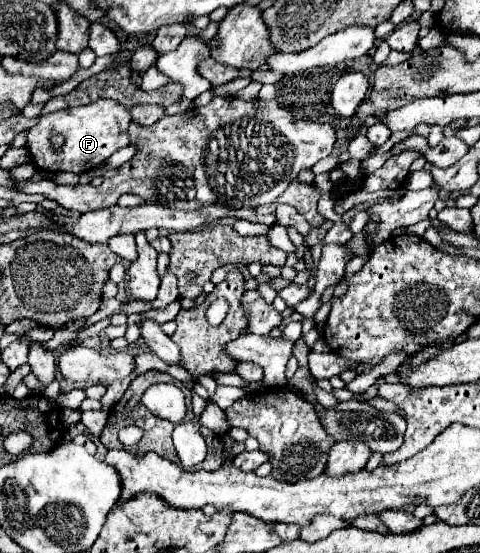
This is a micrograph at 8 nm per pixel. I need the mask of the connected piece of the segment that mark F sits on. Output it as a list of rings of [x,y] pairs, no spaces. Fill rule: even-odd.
[[[98,99],[98,103],[90,103],[84,107],[70,107],[56,113],[46,113],[40,117],[38,125],[28,131],[28,151],[38,169],[58,169],[72,173],[86,173],[98,165],[102,165],[114,151],[130,145],[128,125],[132,117],[130,111],[112,99]],[[58,131],[66,135],[66,147],[62,151],[54,151],[50,147],[50,133]]]

